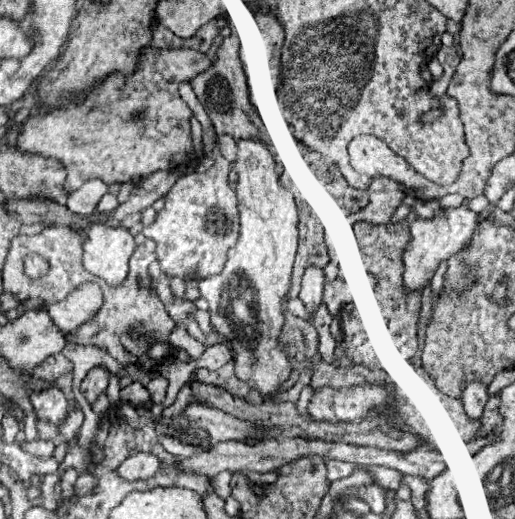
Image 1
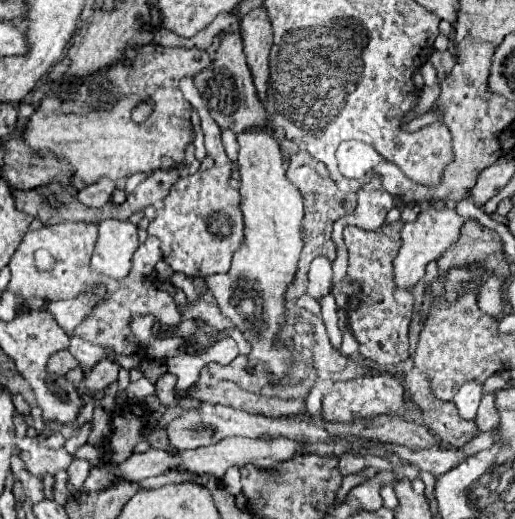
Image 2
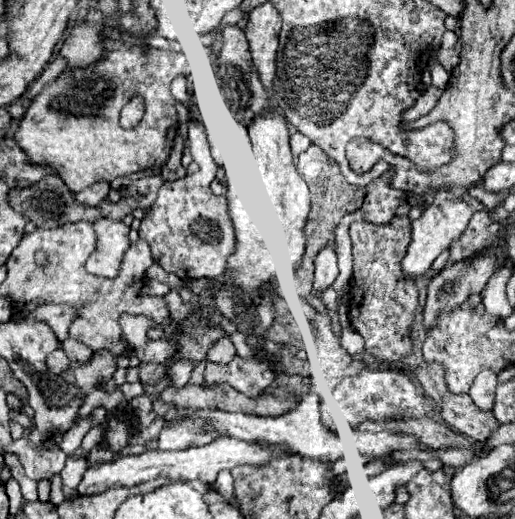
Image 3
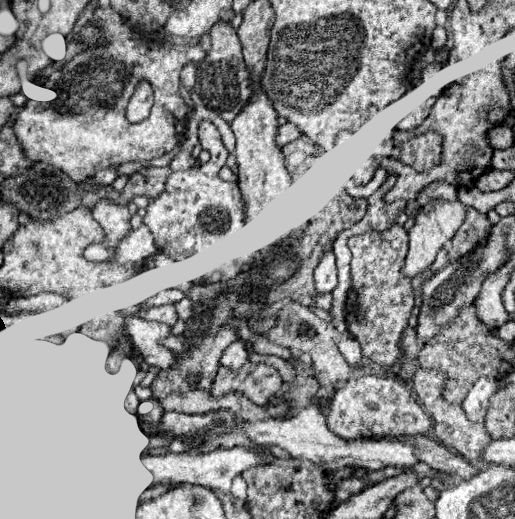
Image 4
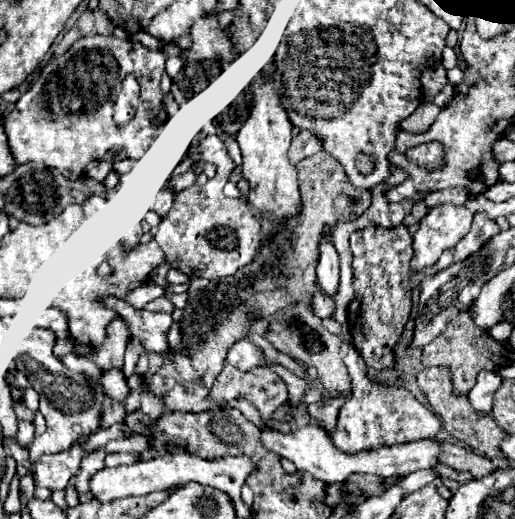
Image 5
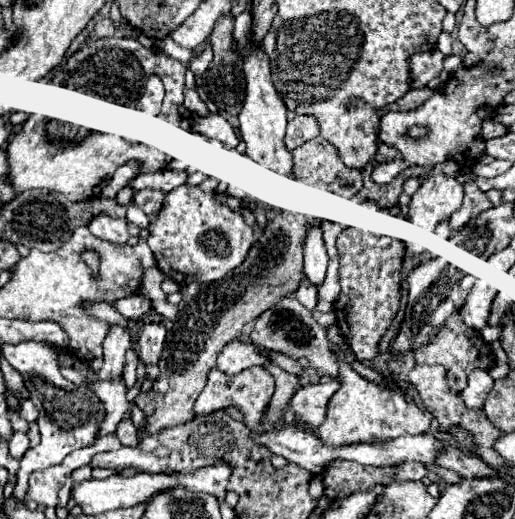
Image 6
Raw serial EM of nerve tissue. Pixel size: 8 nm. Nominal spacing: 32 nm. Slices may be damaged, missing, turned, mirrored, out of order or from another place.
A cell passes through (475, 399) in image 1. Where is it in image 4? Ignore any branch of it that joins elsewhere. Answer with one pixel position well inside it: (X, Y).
(475, 405)

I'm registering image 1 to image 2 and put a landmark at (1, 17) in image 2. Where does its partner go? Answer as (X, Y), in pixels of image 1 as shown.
(0, 18)

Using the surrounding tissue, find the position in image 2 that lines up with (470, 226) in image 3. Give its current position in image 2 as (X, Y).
(462, 229)

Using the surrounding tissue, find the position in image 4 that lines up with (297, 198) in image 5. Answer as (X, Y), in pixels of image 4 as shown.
(283, 177)

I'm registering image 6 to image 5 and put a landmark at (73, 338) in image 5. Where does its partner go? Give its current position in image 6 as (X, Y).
(76, 351)

